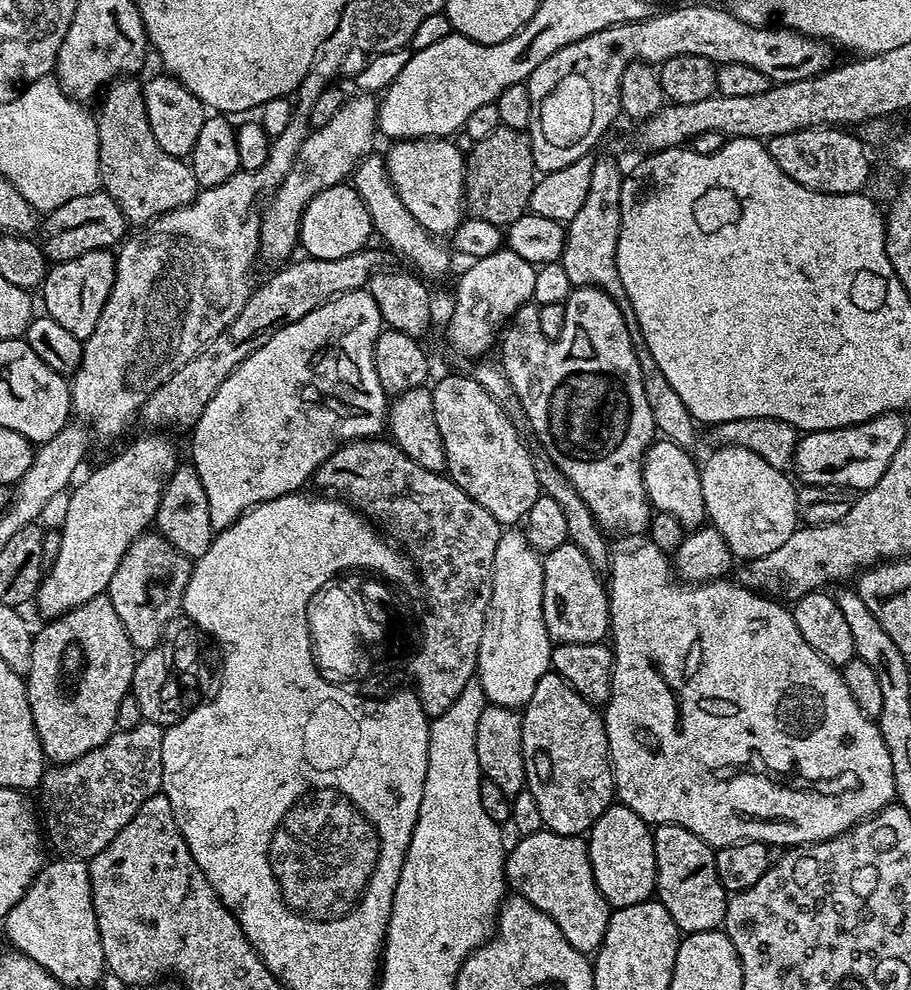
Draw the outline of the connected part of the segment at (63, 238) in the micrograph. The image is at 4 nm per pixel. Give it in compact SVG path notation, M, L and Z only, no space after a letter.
M97 190L81 198L72 198L47 213L42 222L42 232L43 228L46 234L45 240L42 240L44 255L51 263L60 263L84 253L108 250L119 245L127 235L128 223L108 192Z

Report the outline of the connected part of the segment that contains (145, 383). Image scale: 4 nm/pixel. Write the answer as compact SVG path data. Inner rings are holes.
M297 111L290 126L272 140L268 160L262 167L250 174L243 170L235 172L226 178L226 182L197 191L189 204L159 216L141 227L137 236L129 235L119 245L115 253L116 277L110 298L106 298L106 306L102 306L94 334L83 341L82 362L70 380L72 412L80 415L77 417L81 421L92 420L90 428L95 435L97 432L104 440L122 435L128 423L137 419L150 394L154 394L154 390L158 390L158 386L175 372L182 370L190 358L197 356L211 340L222 334L222 330L226 330L226 326L230 326L230 322L234 322L234 318L238 318L238 314L242 314L242 306L246 306L254 291L252 267L260 256L264 188L275 190L280 187L286 174L290 174L290 166L309 131L307 111Z

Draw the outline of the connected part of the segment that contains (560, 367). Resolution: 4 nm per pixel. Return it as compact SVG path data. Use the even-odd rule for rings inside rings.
M573 287L564 304L566 322L562 326L562 334L558 334L556 340L548 340L546 334L542 334L542 326L538 326L539 307L535 303L523 304L515 314L512 315L510 323L503 329L502 335L498 340L498 352L500 348L500 358L498 364L506 378L509 379L510 386L513 387L514 394L521 403L524 411L523 423L528 424L530 431L536 435L538 448L545 452L558 466L562 472L573 483L574 489L585 500L586 506L593 512L593 518L604 530L613 528L616 534L644 534L648 530L648 521L654 515L654 509L648 502L648 494L644 485L644 455L648 452L648 447L652 441L657 439L658 433L654 414L650 414L650 402L646 402L646 390L642 386L642 370L638 366L638 358L634 354L634 346L630 342L630 330L626 330L626 322L622 319L622 310L600 288L577 288Z

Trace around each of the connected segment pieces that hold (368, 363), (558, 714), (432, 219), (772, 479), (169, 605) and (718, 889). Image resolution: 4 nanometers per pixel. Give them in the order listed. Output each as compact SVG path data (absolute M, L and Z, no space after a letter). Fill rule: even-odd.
M367 290L347 292L318 306L318 310L310 310L306 318L298 318L298 322L290 322L290 326L278 330L278 334L274 334L270 342L266 342L266 346L258 346L258 350L254 350L254 354L250 354L250 358L246 358L246 362L242 362L242 366L238 366L234 374L230 374L230 378L226 378L226 382L218 386L218 394L210 398L206 410L202 410L198 418L196 427L190 432L192 436L190 463L196 469L198 478L202 478L202 486L206 490L206 502L210 502L210 526L213 533L226 530L237 518L262 502L270 502L274 498L299 493L303 489L300 487L307 480L309 483L315 477L318 466L322 466L322 462L326 462L344 444L349 444L351 440L376 438L385 431L390 397L385 392L382 382L378 382L378 370L374 370L374 342L378 342L378 334L381 330L382 321L378 302L374 302L371 294Z
M549 670L542 678L538 678L538 687L534 689L534 694L530 697L530 702L525 704L522 709L522 750L524 751L524 782L526 791L534 794L534 802L538 802L538 811L542 814L544 828L554 834L563 836L584 836L592 827L594 822L599 818L612 803L614 803L614 785L612 782L612 762L608 759L608 739L604 729L603 715L588 701L570 686L554 670Z
M424 136L420 140L397 140L391 145L392 149L386 152L388 177L394 190L402 198L402 204L406 206L406 210L410 210L410 214L414 214L414 218L418 218L421 226L436 238L444 238L455 232L466 212L466 156L452 143L448 138Z
M717 447L715 451L700 469L702 498L711 527L726 538L733 557L755 558L778 550L798 527L797 485L792 485L781 469L770 466L766 458L758 458L754 450Z
M152 530L145 532L126 550L122 562L118 562L118 570L114 570L114 578L110 578L106 594L110 602L114 602L114 610L118 618L122 618L122 626L126 626L133 648L155 648L165 639L167 624L176 615L179 617L184 607L192 566L189 557L174 550L168 539Z
M677 824L655 825L652 837L656 859L655 899L670 910L670 918L674 918L681 933L717 931L726 918L729 893L718 882L714 849L702 842L698 834L690 834L690 830Z

